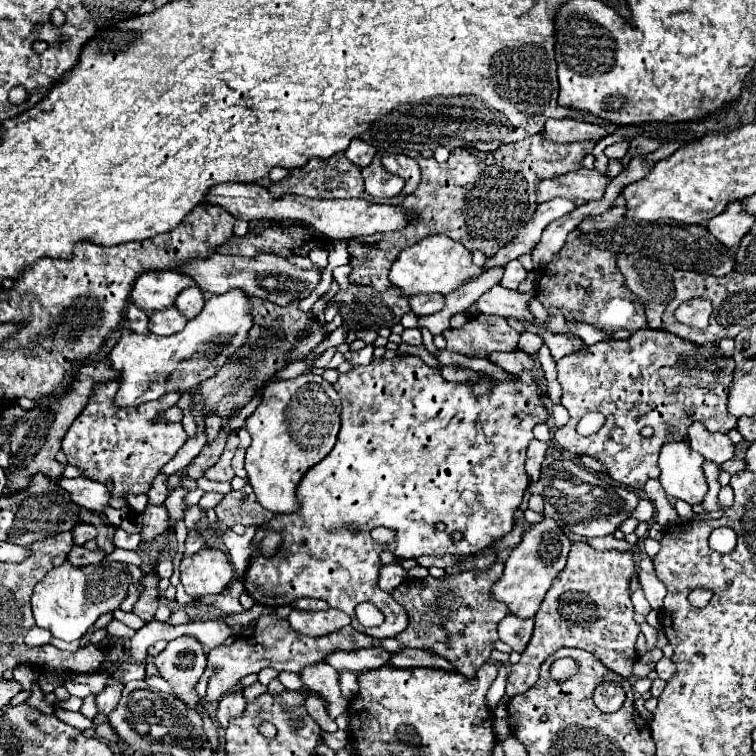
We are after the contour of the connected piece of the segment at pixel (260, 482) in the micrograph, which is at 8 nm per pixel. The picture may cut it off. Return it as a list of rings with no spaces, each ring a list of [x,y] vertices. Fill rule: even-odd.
[[[308,372],[290,380],[274,380],[262,390],[262,400],[246,420],[252,444],[246,452],[246,472],[258,502],[280,514],[296,512],[296,486],[304,472],[318,464],[336,442],[340,430],[340,396],[320,374]]]

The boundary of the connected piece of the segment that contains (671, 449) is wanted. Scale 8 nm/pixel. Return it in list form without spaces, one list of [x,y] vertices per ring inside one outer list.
[[[686,440],[662,444],[660,484],[666,494],[686,500],[692,506],[702,502],[708,488],[702,474],[702,462],[702,456],[698,456]]]

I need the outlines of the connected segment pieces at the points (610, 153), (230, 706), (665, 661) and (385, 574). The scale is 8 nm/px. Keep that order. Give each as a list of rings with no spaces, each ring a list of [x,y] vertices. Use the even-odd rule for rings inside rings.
[[[624,140],[624,142],[616,142],[616,144],[612,144],[612,146],[608,146],[606,150],[604,150],[604,154],[608,156],[608,158],[624,158],[624,154],[628,152],[628,142]]]
[[[240,692],[236,694],[230,694],[230,696],[224,696],[218,704],[218,712],[216,712],[216,722],[218,722],[218,728],[224,732],[228,722],[232,718],[238,718],[242,716],[242,712],[246,712],[246,700]]]
[[[662,658],[656,662],[656,672],[658,672],[658,678],[662,680],[668,680],[672,674],[674,674],[674,662],[670,658]]]
[[[384,564],[380,568],[380,580],[378,586],[384,592],[392,592],[392,588],[400,586],[406,580],[406,570],[400,564]]]

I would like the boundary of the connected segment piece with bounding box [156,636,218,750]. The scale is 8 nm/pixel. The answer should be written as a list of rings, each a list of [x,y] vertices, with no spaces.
[[[180,636],[180,638],[168,642],[168,646],[156,656],[156,666],[158,666],[158,670],[160,670],[160,676],[166,678],[166,680],[172,684],[174,694],[176,694],[180,700],[184,700],[184,702],[188,704],[188,708],[194,708],[196,712],[202,714],[206,736],[208,736],[212,748],[216,750],[216,746],[218,746],[218,728],[216,728],[216,724],[208,718],[208,714],[204,712],[204,708],[198,706],[198,700],[200,700],[200,698],[198,698],[198,696],[194,694],[194,690],[192,690],[194,684],[198,682],[198,678],[204,674],[204,668],[206,668],[206,654],[204,654],[204,650],[202,650],[202,644],[200,644],[196,638],[192,638],[192,636]]]

